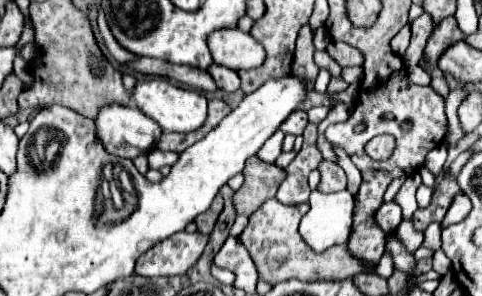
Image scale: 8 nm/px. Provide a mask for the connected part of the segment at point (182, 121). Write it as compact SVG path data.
M154 78L154 80L138 82L132 90L132 100L136 102L136 106L146 116L156 120L158 126L166 132L192 132L192 130L198 130L202 126L202 122L206 120L208 100L196 90L178 88L178 86L172 86L166 80L156 80Z

